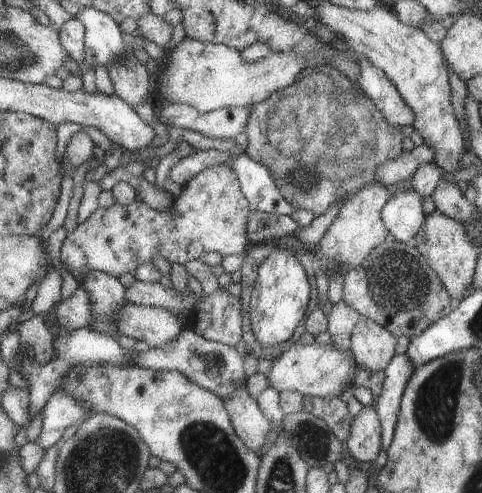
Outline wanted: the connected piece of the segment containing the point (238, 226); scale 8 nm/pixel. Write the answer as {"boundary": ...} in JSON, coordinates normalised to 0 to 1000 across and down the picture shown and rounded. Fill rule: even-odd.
{"boundary":[[[440,335],[415,347],[380,381],[373,396],[361,400],[361,432],[324,428],[295,406],[280,406],[261,418],[205,418],[176,452],[141,475],[127,509],[129,531],[158,568],[174,570],[191,550],[224,552],[245,564],[257,554],[276,554],[286,538],[305,529],[317,531],[324,523],[353,535],[386,538],[396,525],[413,523],[419,513],[506,515],[515,503],[510,456],[523,424],[512,398],[504,394],[492,351],[473,335]]]}

